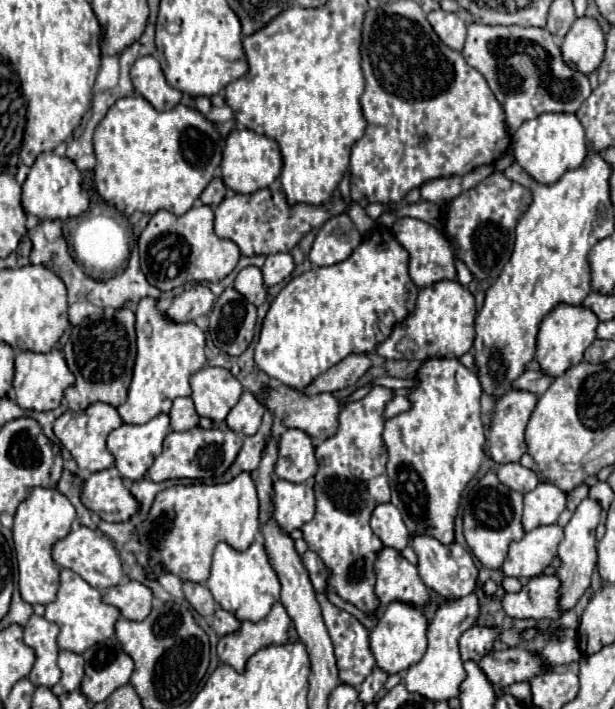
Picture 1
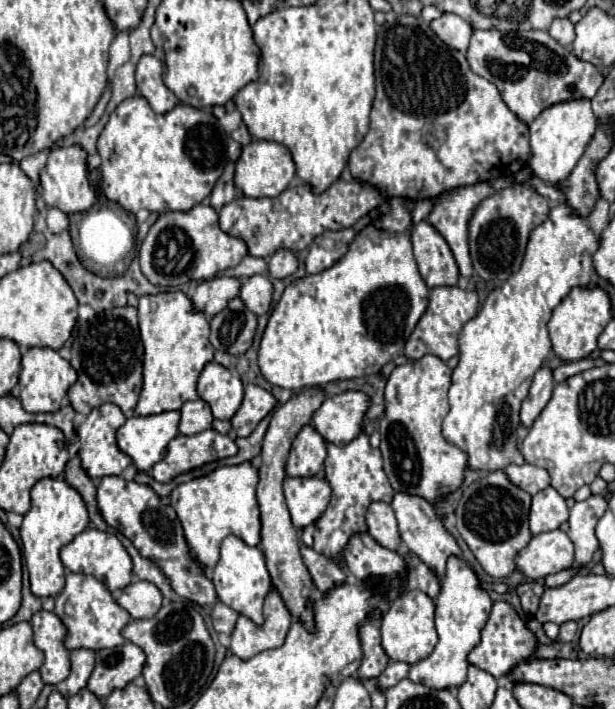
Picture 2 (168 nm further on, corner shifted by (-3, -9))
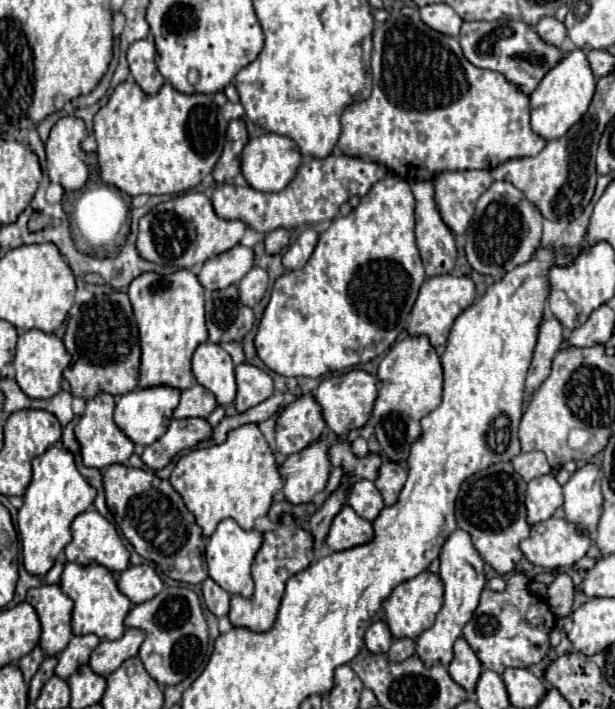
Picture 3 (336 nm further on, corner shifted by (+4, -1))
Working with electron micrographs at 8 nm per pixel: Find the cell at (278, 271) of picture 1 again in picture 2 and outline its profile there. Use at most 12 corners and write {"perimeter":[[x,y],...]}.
{"perimeter":[[279,249],[269,261],[271,277],[283,279],[297,271],[291,249]]}

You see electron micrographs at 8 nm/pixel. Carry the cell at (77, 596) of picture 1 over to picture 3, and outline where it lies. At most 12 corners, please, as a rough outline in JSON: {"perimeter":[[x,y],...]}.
{"perimeter":[[66,563],[72,633],[120,639],[130,599],[100,565]]}

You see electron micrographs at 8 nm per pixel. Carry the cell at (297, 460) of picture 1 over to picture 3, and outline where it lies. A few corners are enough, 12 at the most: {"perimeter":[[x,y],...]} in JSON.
{"perimeter":[[314,397],[276,417],[284,457],[318,441],[326,423]]}

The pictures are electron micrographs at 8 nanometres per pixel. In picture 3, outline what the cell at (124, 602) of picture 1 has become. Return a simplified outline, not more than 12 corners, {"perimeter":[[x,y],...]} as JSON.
{"perimeter":[[150,565],[120,573],[118,589],[134,603],[162,591],[164,583]]}

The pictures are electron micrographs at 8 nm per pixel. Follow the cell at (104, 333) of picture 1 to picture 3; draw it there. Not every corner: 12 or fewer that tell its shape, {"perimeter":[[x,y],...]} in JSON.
{"perimeter":[[124,291],[70,315],[70,393],[136,389],[140,343]]}

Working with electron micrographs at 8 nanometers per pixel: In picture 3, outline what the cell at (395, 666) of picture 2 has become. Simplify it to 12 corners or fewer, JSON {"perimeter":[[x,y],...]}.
{"perimeter":[[396,639],[388,651],[390,663],[414,655],[412,639]]}

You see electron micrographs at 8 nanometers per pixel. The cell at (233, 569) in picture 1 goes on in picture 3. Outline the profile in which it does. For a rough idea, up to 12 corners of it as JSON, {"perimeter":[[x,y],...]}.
{"perimeter":[[234,519],[206,543],[210,579],[250,599],[250,567],[264,541]]}

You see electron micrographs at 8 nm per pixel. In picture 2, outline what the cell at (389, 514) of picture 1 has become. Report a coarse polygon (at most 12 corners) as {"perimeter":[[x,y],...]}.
{"perimeter":[[373,501],[365,521],[369,535],[383,547],[401,545],[389,503]]}

